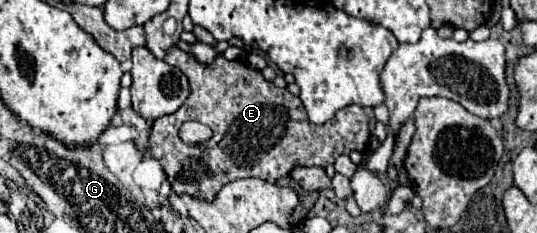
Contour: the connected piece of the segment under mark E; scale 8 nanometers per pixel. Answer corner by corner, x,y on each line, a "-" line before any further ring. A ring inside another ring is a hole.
172,47
164,61
178,67
190,81
190,95
184,105
176,113
156,119
150,133
150,151
178,195
188,193
212,201
218,189
234,179
260,177
274,183
296,165
326,167
340,155
364,151
370,141
368,119
360,105
348,105
340,109
332,121
314,125
308,121
300,97
276,87
272,81
266,81
260,71
240,61
228,61
220,55
212,67
204,67
180,47
-
186,121
208,125
214,137
196,147
184,145
178,137
178,129

